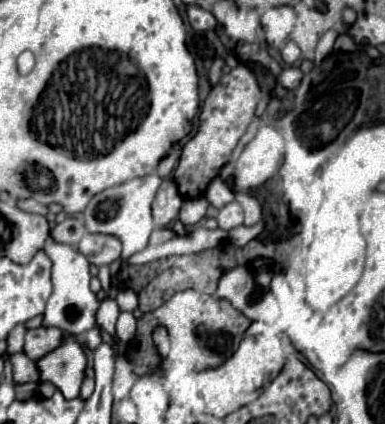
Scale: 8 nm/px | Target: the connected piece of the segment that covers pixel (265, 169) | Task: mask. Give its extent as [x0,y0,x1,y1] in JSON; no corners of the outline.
[234,125,284,189]

